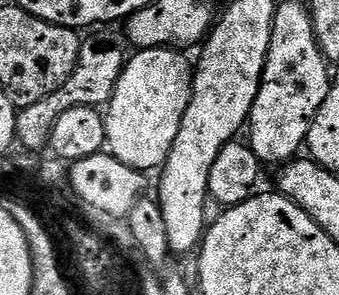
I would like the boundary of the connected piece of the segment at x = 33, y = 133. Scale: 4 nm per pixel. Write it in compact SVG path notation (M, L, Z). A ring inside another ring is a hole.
M97 29L96 38L85 37L81 41L78 64L74 68L70 80L66 80L66 84L62 84L62 88L58 88L58 92L50 92L50 96L46 96L46 100L38 100L38 104L30 104L25 110L17 113L16 142L25 151L40 152L38 150L43 146L45 149L49 145L52 129L58 116L62 116L62 112L70 112L70 108L75 106L107 107L126 61L126 53L124 54L123 48L120 47L119 40L108 30L111 29Z

